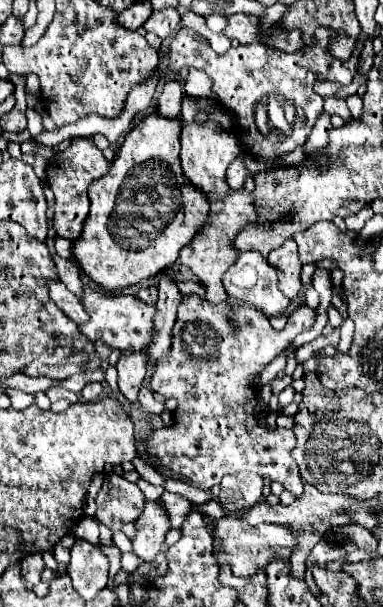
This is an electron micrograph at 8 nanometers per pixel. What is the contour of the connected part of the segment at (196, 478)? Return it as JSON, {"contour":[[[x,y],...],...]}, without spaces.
{"contour":[[[185,295],[183,303],[179,305],[175,327],[171,331],[169,355],[159,359],[153,365],[151,389],[163,397],[175,397],[177,409],[173,411],[171,425],[151,431],[147,437],[141,439],[145,443],[149,461],[153,461],[153,465],[163,475],[183,477],[191,485],[205,491],[217,485],[225,475],[253,471],[261,477],[269,477],[271,481],[283,483],[287,491],[299,497],[303,493],[303,479],[299,475],[295,459],[291,457],[291,449],[295,447],[295,435],[289,429],[281,429],[281,427],[271,429],[267,427],[265,417],[255,415],[259,393],[255,393],[253,389],[253,377],[261,373],[263,367],[293,341],[293,337],[297,337],[303,329],[307,329],[313,323],[313,317],[315,317],[315,311],[309,309],[307,305],[297,307],[289,315],[285,329],[275,331],[269,325],[269,319],[261,311],[249,305],[237,305],[229,301],[209,303],[209,301],[197,299],[195,295],[191,297]]]}

